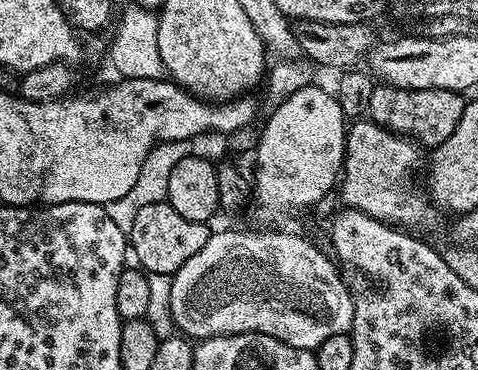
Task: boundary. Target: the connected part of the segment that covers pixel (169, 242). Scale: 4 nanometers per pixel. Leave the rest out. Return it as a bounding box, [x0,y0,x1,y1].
[129,200,212,275]

